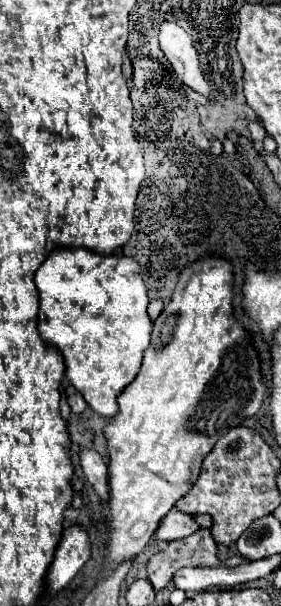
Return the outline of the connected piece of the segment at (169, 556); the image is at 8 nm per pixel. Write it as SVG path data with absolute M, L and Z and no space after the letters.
M202 528L196 534L168 542L168 546L156 552L148 562L148 580L152 582L154 590L162 590L170 584L172 574L184 567L236 567L250 560L241 556L234 556L225 561L216 556L218 546L212 540L210 530Z

